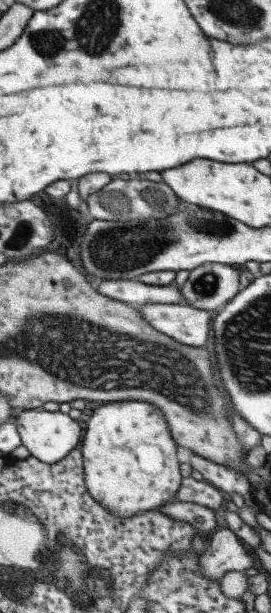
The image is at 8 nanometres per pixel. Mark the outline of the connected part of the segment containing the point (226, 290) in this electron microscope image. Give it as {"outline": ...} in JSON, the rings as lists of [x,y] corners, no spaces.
{"outline":[[[206,262],[192,270],[180,287],[184,302],[200,310],[223,308],[241,291],[240,279],[243,276],[240,267]]]}

